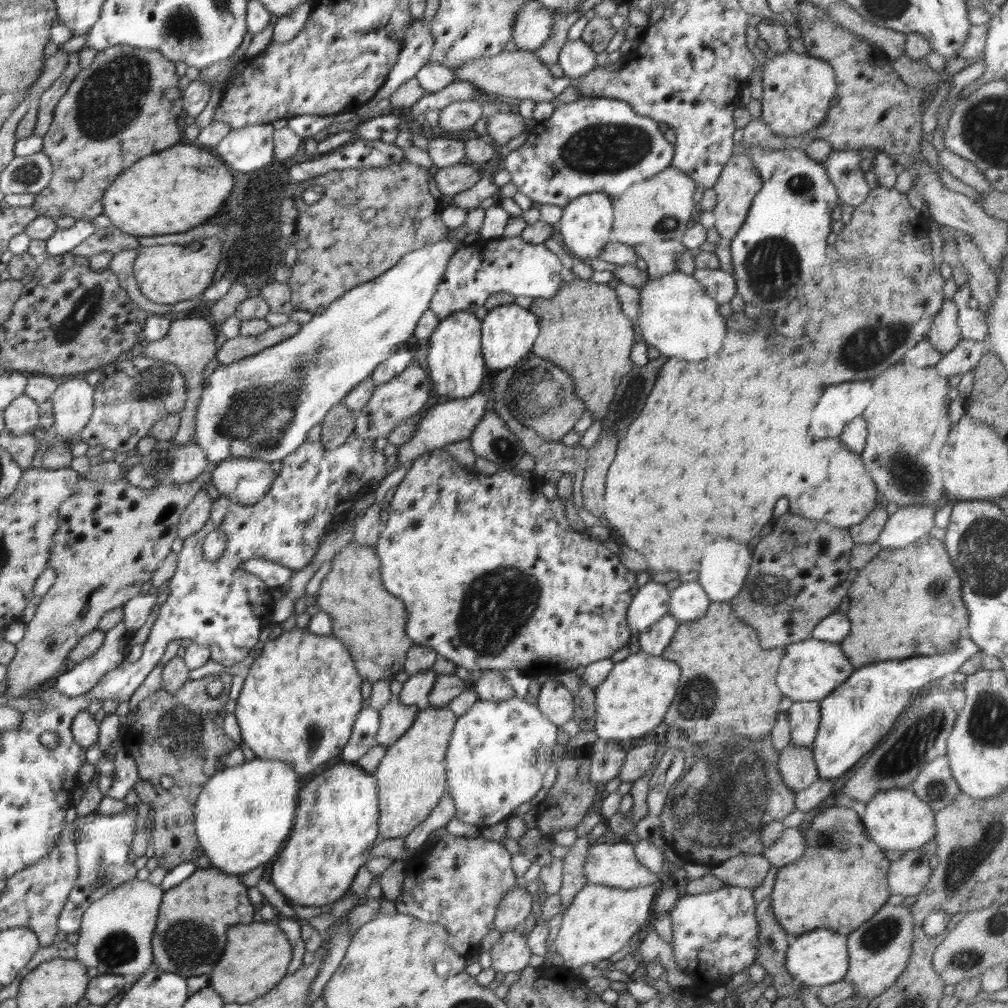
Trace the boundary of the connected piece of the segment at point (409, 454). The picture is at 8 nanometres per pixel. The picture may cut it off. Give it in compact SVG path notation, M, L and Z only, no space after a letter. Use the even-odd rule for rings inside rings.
M484 392L474 393L473 396L449 400L430 409L418 424L414 438L397 447L398 463L396 466L402 467L407 463L413 463L425 452L470 438L476 426L480 424L480 420L486 416L489 399L488 394Z

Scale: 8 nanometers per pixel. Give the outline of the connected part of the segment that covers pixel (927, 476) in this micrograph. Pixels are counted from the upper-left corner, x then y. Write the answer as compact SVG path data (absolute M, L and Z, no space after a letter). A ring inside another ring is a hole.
M902 360L896 364L893 364L891 367L888 367L886 370L884 370L884 372L881 372L875 379L871 381L871 387L874 398L872 401L870 401L870 404L868 404L868 407L861 415L862 419L865 420L866 425L868 425L865 447L863 452L860 454L866 471L870 474L872 481L877 486L877 491L880 492L880 494L882 494L882 496L884 496L888 502L894 502L898 507L919 507L924 505L932 505L935 507L935 502L941 498L942 494L946 494L943 485L944 481L942 481L942 460L940 459L940 451L944 447L949 431L951 430L951 420L948 413L951 404L951 399L948 396L948 392L950 392L951 388L948 385L948 377L940 376L934 367L918 368L910 363L904 363Z

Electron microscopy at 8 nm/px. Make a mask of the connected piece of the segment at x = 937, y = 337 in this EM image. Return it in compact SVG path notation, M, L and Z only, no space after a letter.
M946 299L927 332L927 341L941 353L950 352L962 340L958 311L957 304L952 299Z

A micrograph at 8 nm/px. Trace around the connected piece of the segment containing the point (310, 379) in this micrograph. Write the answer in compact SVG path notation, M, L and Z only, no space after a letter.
M446 236L434 244L409 252L384 274L345 292L324 312L302 325L294 336L235 363L218 365L203 386L196 414L195 444L205 452L206 459L217 464L241 457L281 462L304 444L308 432L322 424L332 407L338 405L357 384L370 377L379 364L388 360L400 342L413 336L417 322L429 309L450 257L464 245L463 242L450 241Z

